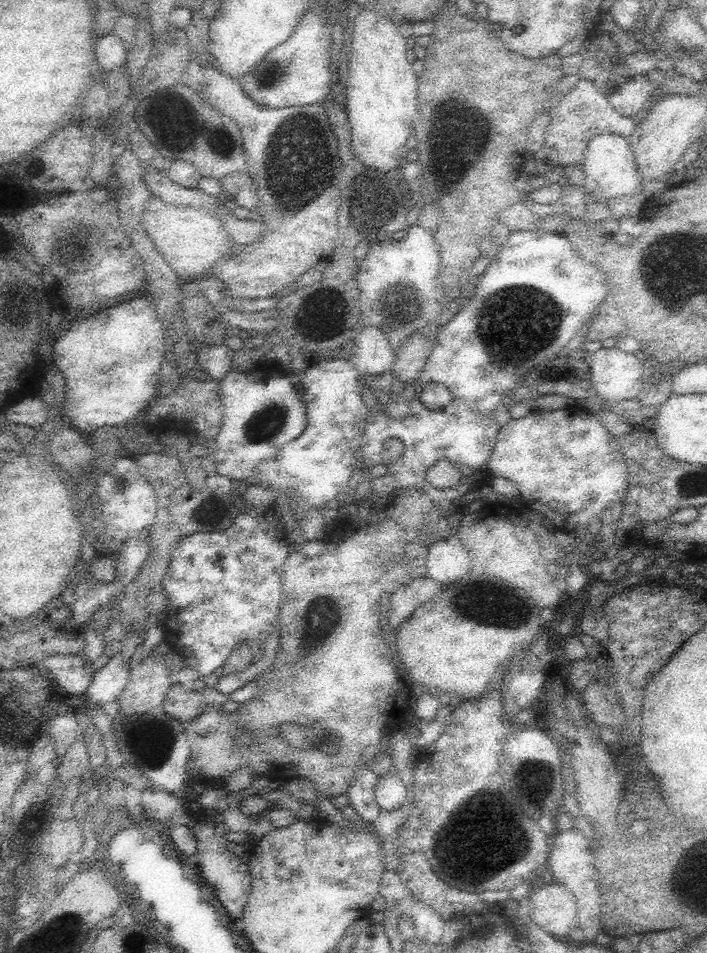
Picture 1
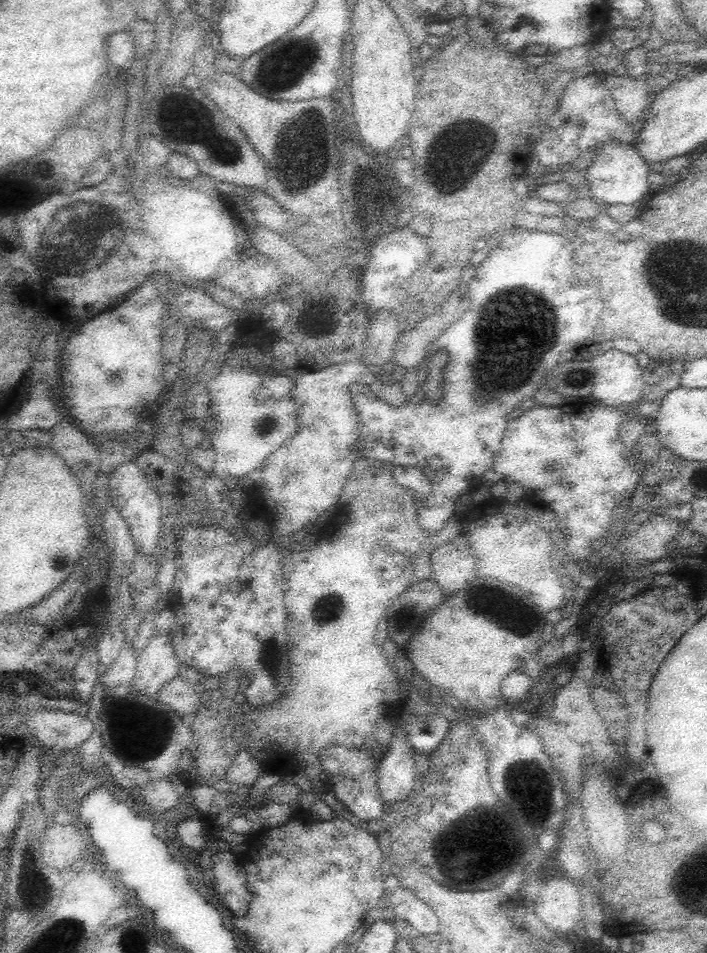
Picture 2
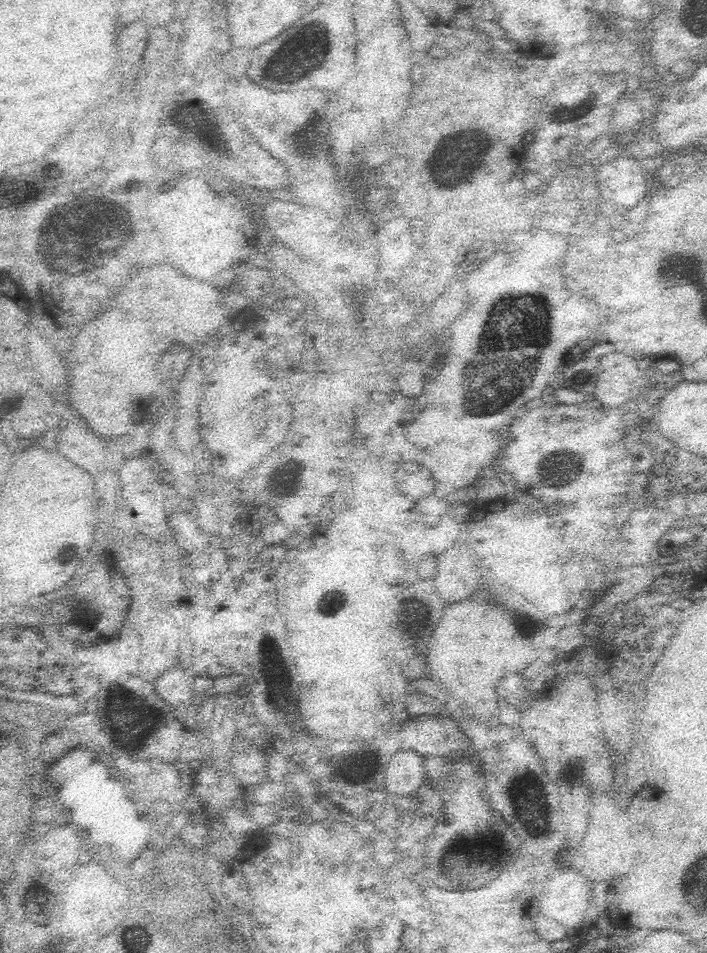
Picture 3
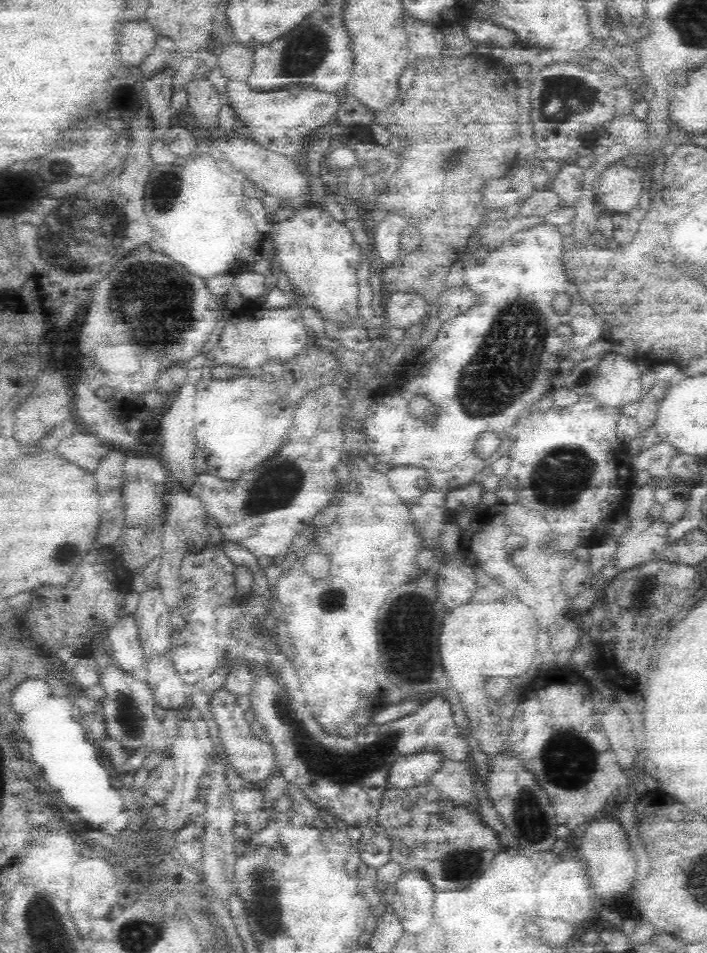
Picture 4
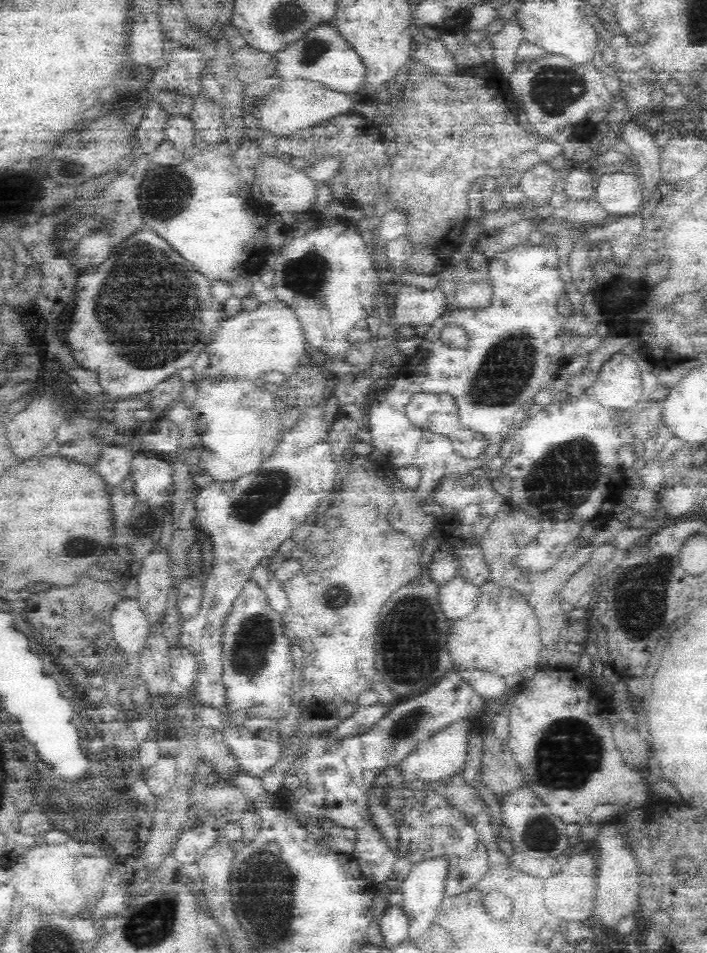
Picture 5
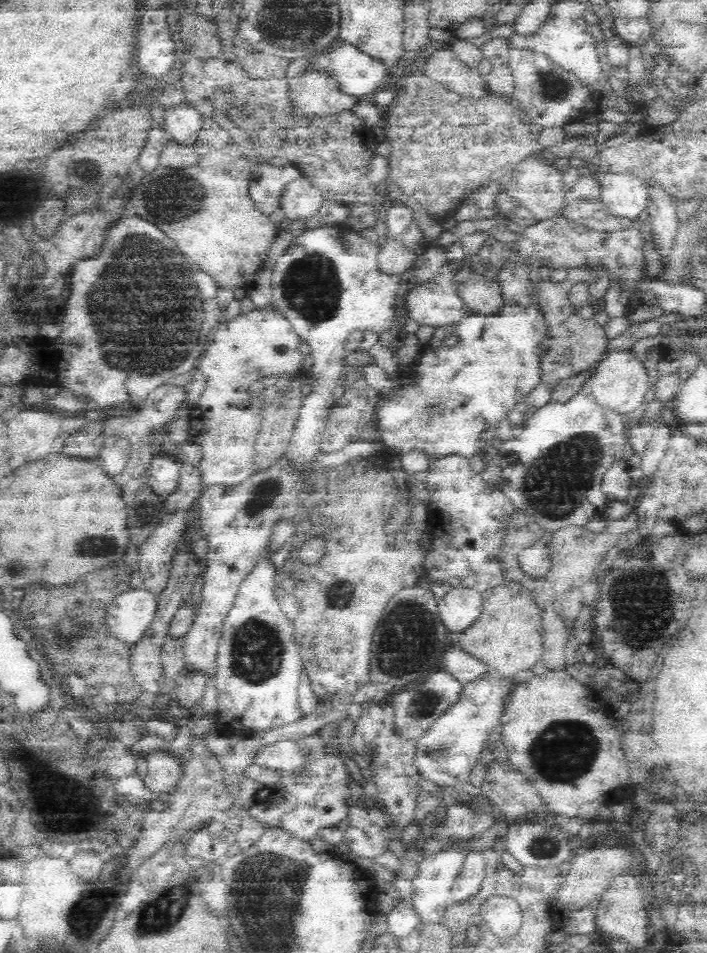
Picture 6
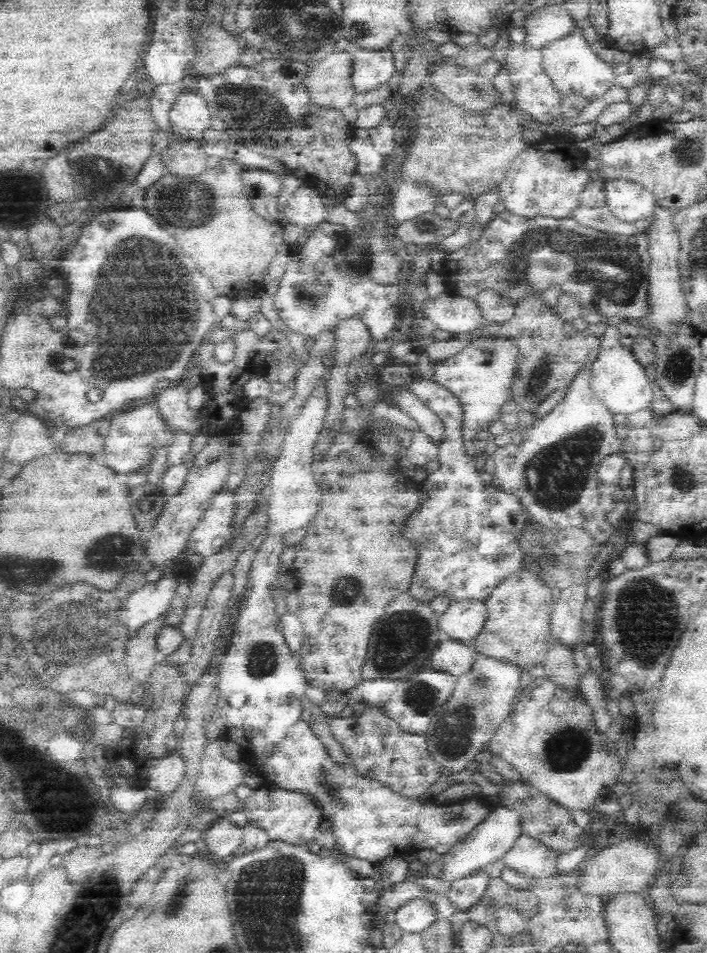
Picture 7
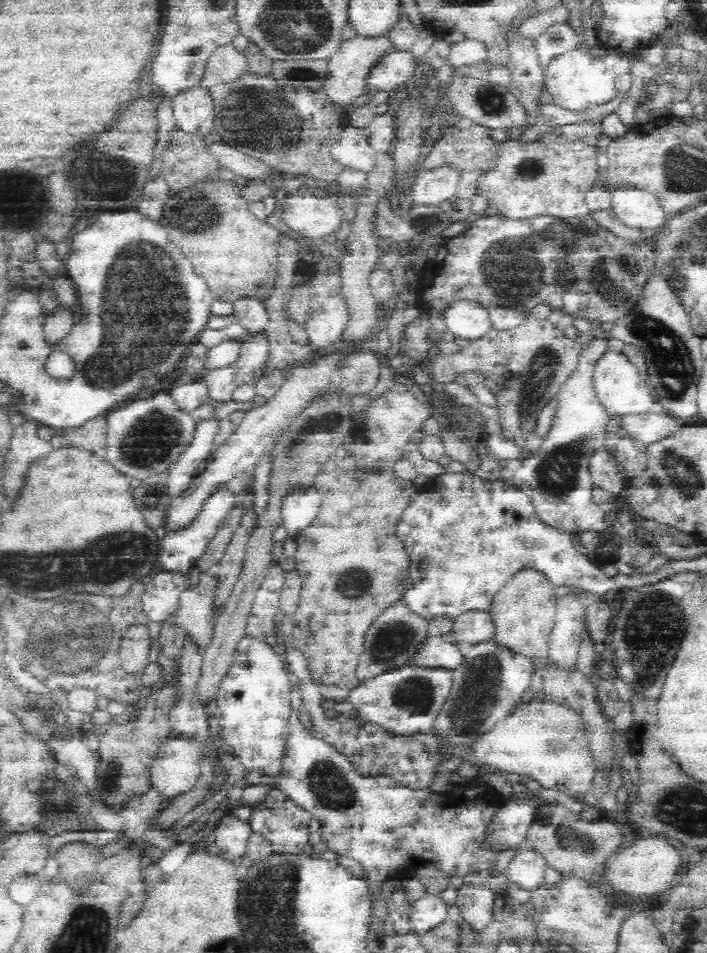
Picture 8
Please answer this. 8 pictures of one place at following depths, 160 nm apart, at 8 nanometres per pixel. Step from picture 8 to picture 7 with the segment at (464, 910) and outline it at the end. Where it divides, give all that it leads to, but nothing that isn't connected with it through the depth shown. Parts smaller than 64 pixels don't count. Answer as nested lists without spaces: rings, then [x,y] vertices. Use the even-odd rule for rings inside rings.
[[[478,869],[462,877],[460,882],[455,883],[446,895],[450,900],[450,906],[458,912],[472,908],[484,896],[488,879],[485,869]]]

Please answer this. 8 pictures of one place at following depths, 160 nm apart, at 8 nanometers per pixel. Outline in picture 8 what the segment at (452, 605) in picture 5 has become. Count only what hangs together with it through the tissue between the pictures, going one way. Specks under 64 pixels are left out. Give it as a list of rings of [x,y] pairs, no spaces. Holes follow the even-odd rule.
[[[466,611],[452,620],[451,631],[446,634],[453,642],[466,642],[470,647],[491,640],[493,631],[489,611]]]

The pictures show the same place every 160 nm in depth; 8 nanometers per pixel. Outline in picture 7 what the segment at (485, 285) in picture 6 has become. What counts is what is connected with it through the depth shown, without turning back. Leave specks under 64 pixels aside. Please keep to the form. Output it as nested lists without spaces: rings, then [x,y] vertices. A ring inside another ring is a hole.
[[[492,289],[479,290],[475,301],[487,323],[504,324],[514,316],[515,303]]]

